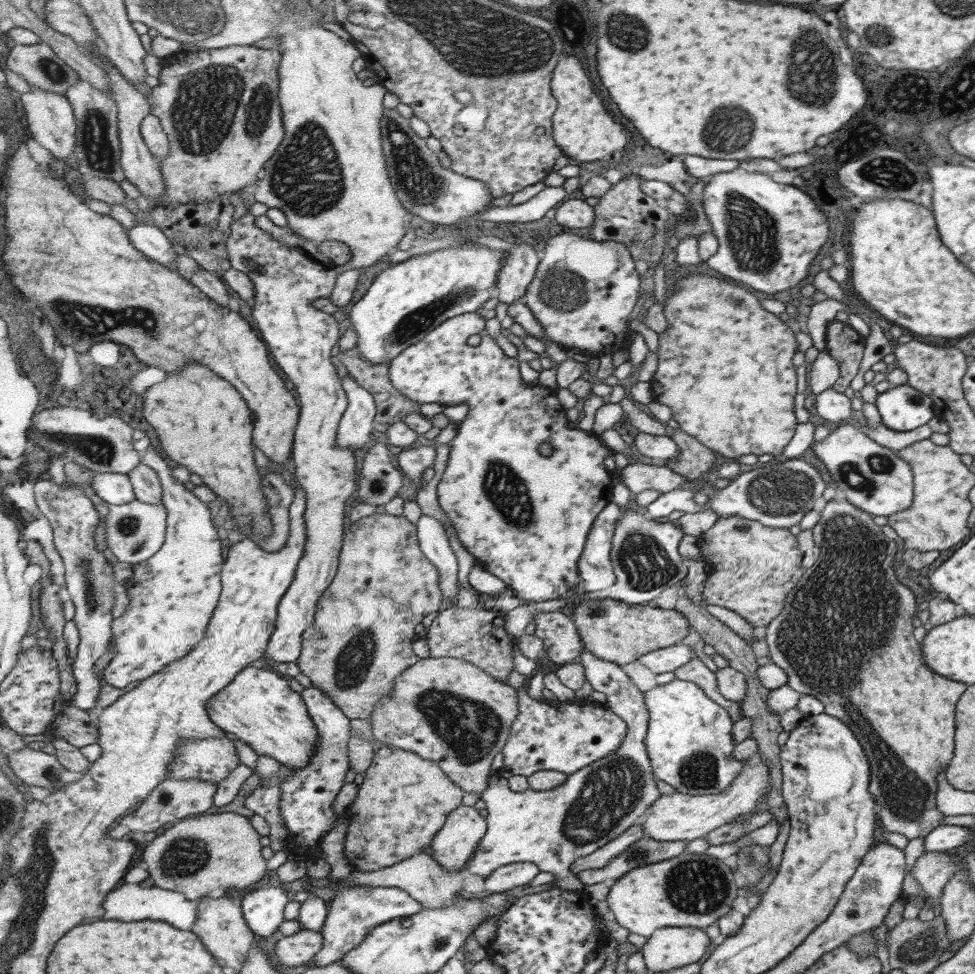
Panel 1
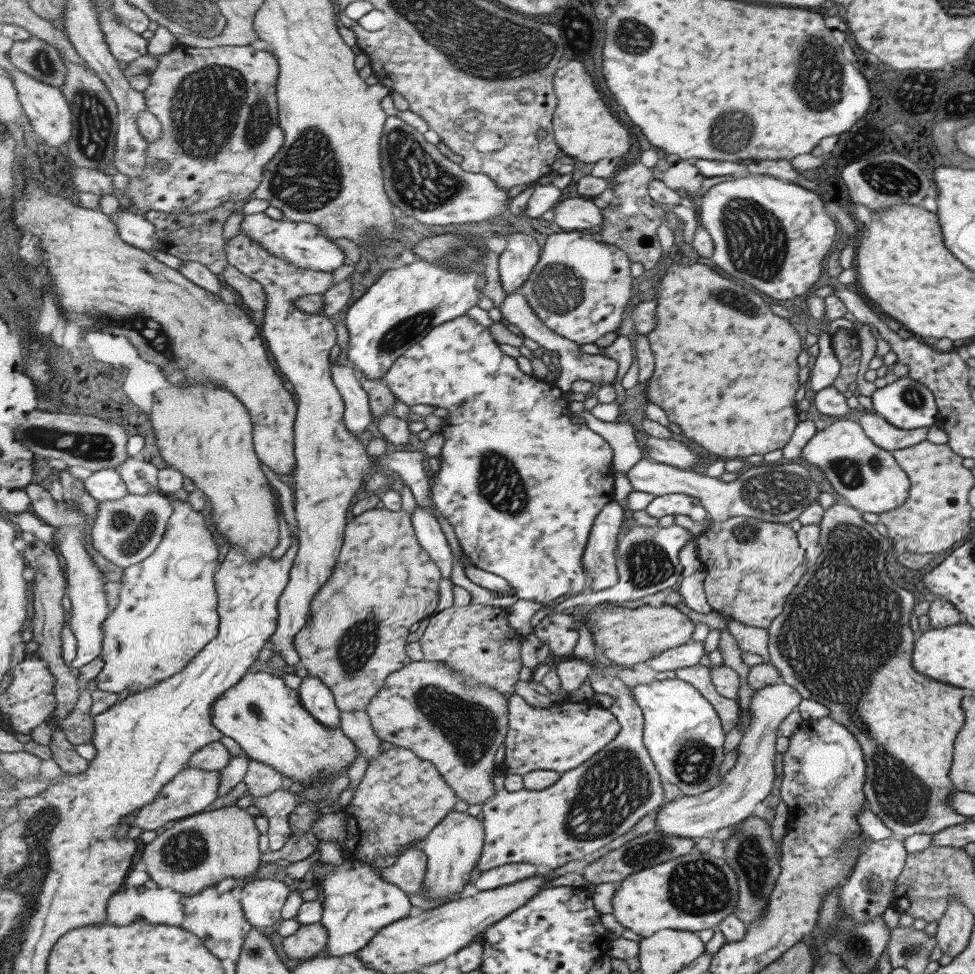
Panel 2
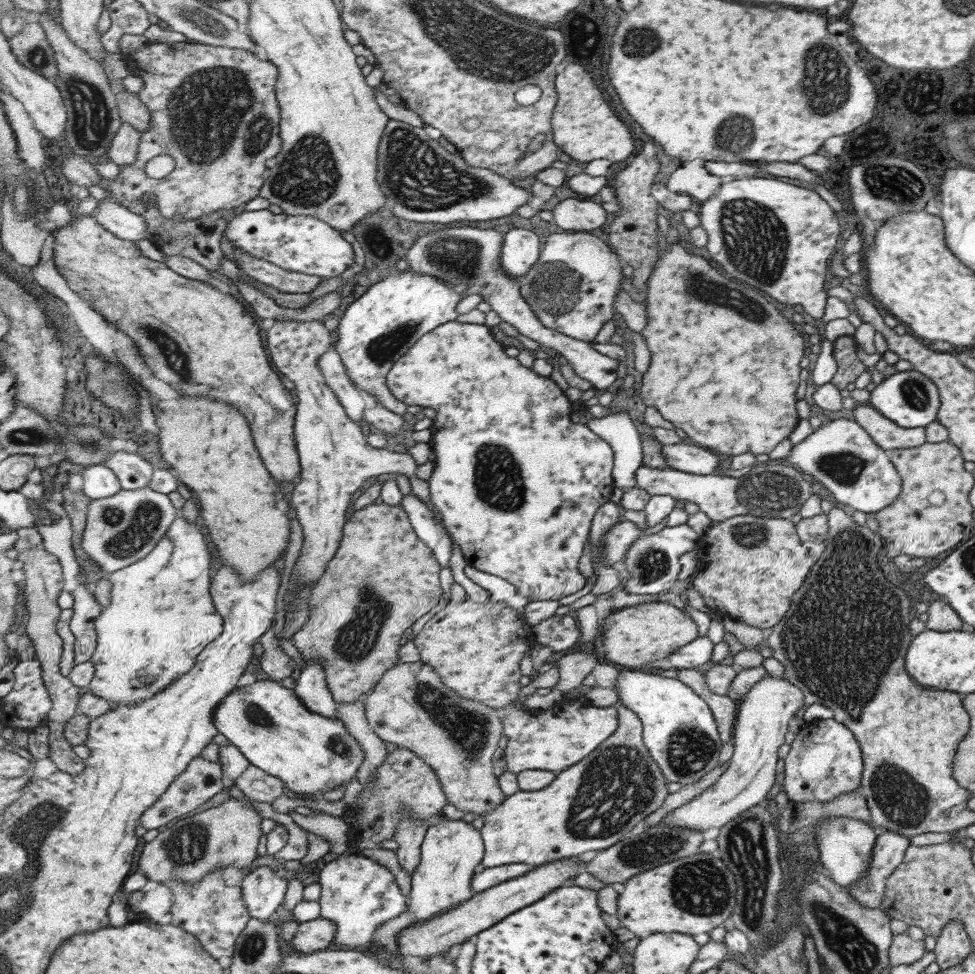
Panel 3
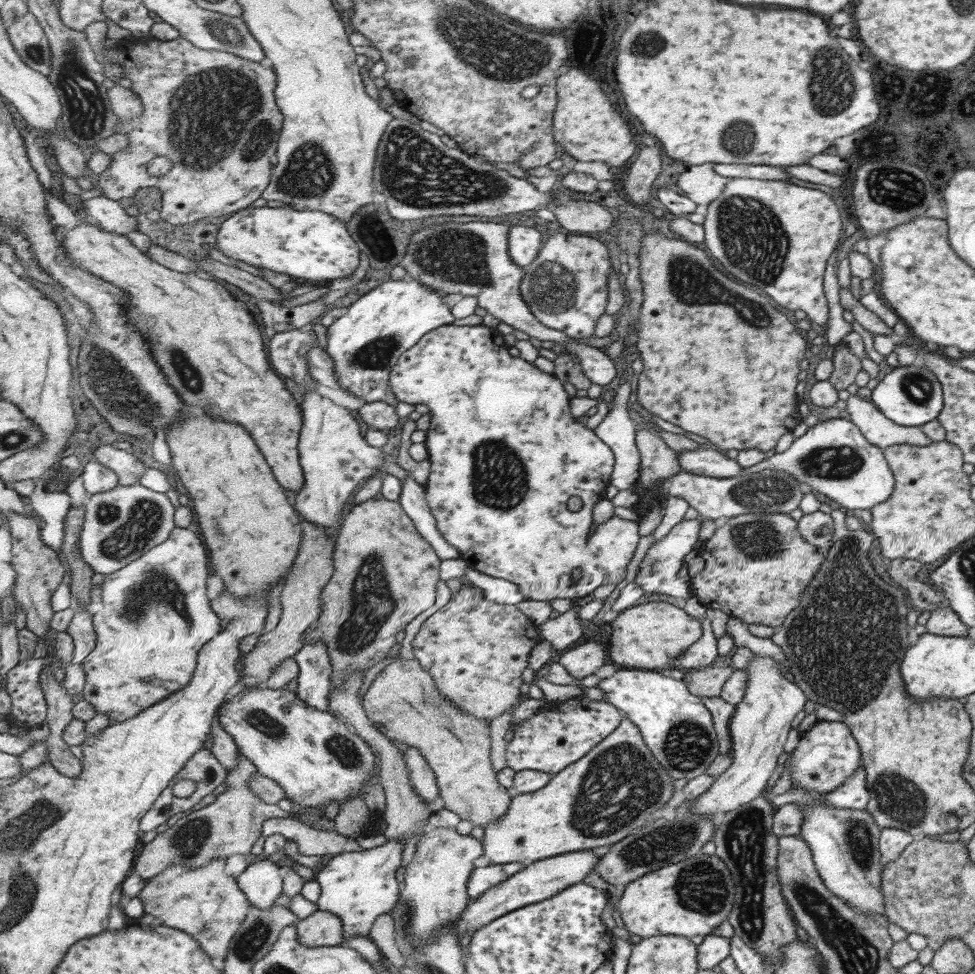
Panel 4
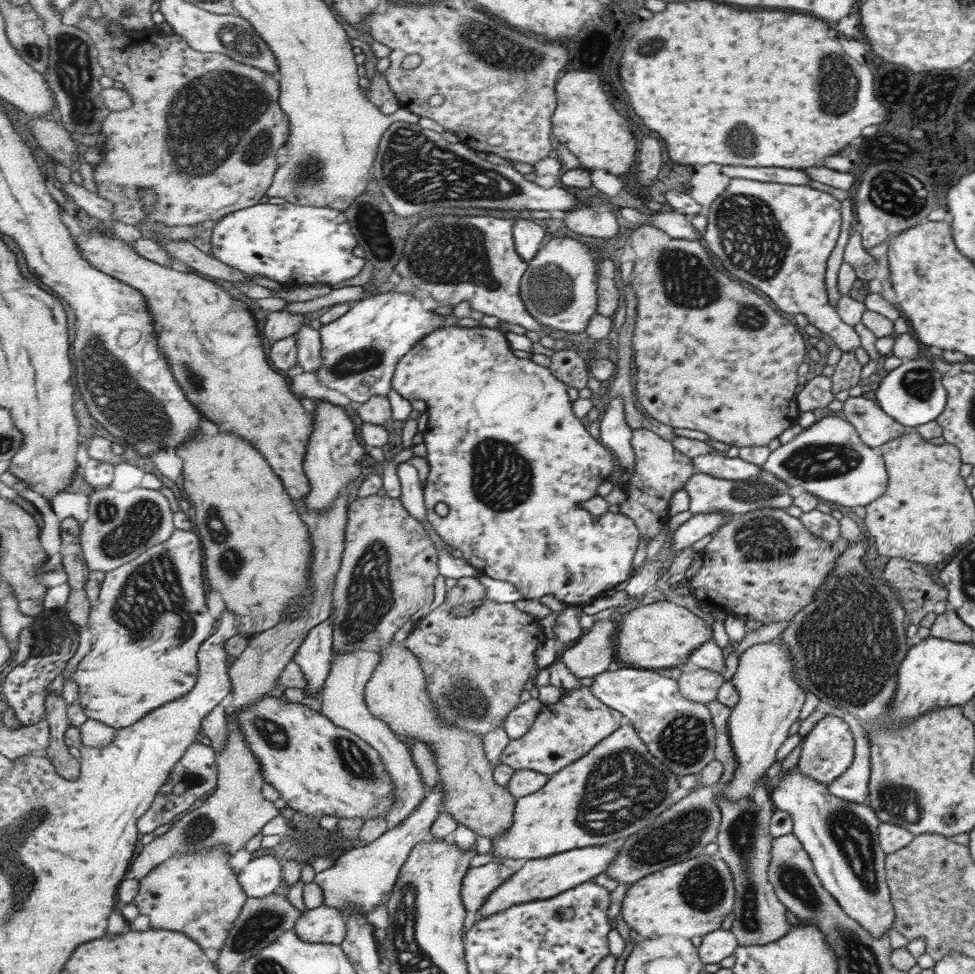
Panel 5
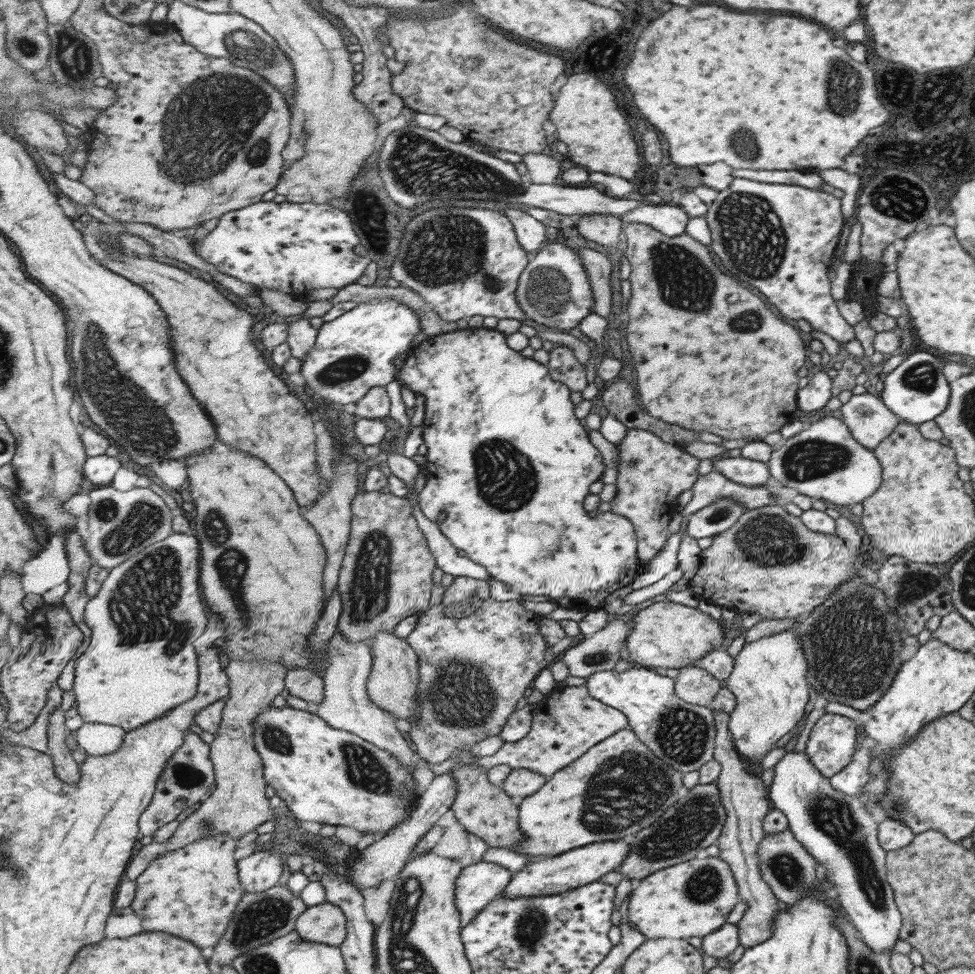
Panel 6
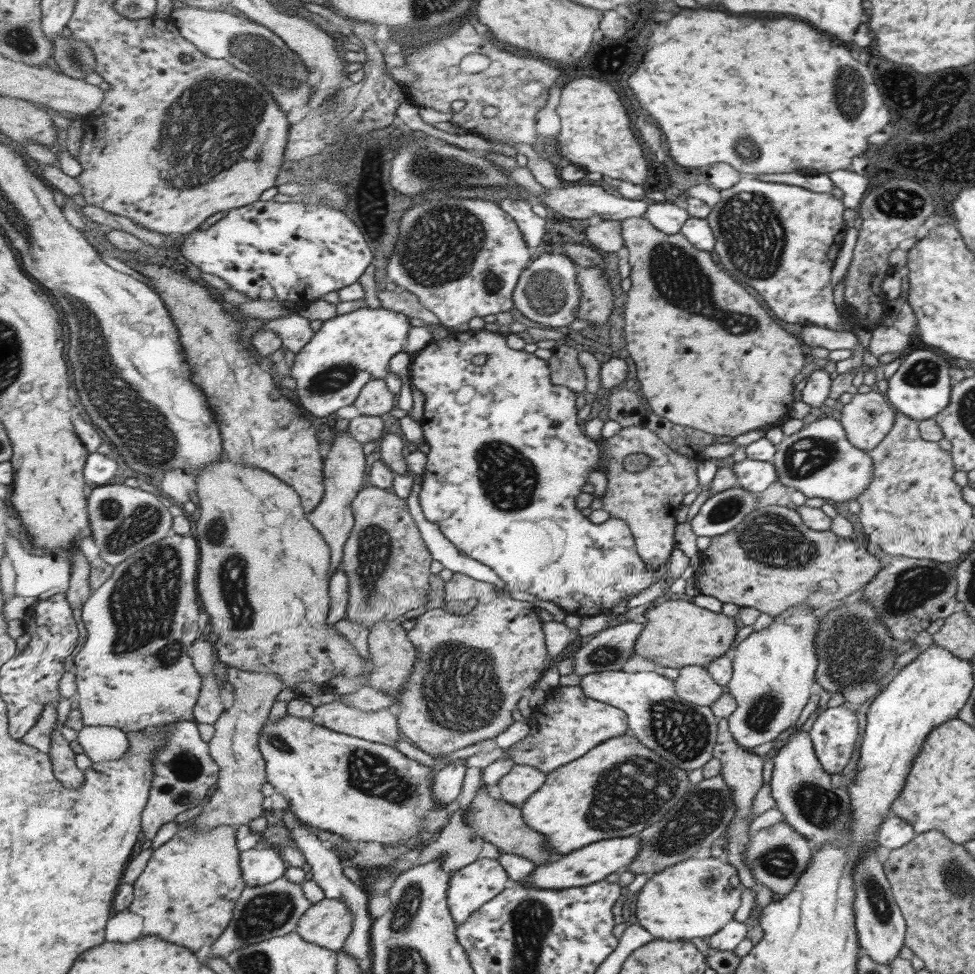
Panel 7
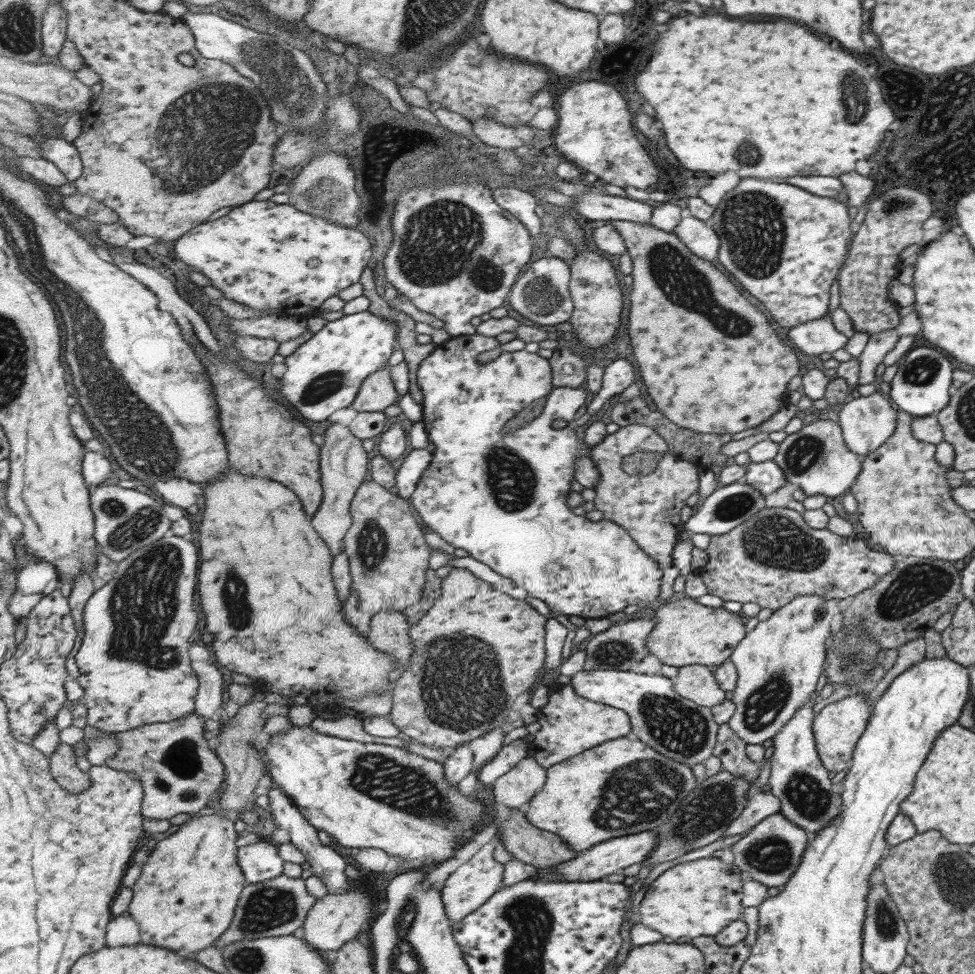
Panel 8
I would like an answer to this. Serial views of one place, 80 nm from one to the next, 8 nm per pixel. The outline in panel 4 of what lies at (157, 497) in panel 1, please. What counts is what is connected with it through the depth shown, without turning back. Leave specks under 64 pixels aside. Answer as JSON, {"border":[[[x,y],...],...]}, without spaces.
{"border":[[[108,444],[96,447],[91,457],[115,470],[121,486],[135,486],[137,482],[141,485],[141,478],[149,469],[145,468],[145,464],[142,464],[130,450],[112,448]]]}

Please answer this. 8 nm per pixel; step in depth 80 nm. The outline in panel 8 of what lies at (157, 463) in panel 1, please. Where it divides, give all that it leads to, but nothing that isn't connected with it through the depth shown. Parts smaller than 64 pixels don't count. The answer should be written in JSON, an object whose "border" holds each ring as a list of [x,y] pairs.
{"border":[[[169,534],[161,540],[153,542],[149,546],[145,546],[135,553],[131,553],[129,557],[121,561],[115,570],[115,574],[111,581],[107,582],[101,589],[88,600],[84,612],[84,622],[86,626],[84,641],[78,653],[75,655],[76,663],[80,668],[78,681],[86,690],[82,700],[88,706],[88,724],[96,726],[104,732],[125,732],[128,730],[138,729],[143,725],[151,723],[171,722],[178,718],[183,718],[189,713],[196,710],[197,696],[200,691],[200,678],[192,666],[192,658],[190,657],[190,648],[197,638],[197,622],[199,622],[199,614],[195,612],[195,594],[198,588],[198,574],[200,563],[200,550],[197,550],[199,544],[187,541],[179,535]]]}

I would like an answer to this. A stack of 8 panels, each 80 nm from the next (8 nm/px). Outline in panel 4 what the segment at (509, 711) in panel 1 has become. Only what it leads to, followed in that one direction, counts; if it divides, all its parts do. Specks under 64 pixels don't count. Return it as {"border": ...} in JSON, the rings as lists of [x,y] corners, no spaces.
{"border":[[[416,658],[395,659],[376,676],[371,677],[364,689],[362,703],[367,716],[382,730],[382,733],[406,749],[415,747],[421,751],[436,772],[442,800],[447,809],[461,819],[469,820],[475,826],[481,826],[484,830],[496,818],[506,816],[514,795],[498,781],[498,771],[494,769],[492,763],[491,720],[477,718],[447,700],[436,686],[433,675],[423,668],[422,663]]]}

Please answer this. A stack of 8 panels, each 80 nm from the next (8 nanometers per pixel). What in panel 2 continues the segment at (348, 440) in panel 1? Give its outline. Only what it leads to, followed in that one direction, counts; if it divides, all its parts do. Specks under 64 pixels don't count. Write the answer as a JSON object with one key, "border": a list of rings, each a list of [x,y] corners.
{"border":[[[339,360],[332,362],[332,377],[346,402],[347,428],[354,435],[361,436],[369,428],[369,424],[375,421],[370,394],[359,382],[356,369],[339,364]]]}

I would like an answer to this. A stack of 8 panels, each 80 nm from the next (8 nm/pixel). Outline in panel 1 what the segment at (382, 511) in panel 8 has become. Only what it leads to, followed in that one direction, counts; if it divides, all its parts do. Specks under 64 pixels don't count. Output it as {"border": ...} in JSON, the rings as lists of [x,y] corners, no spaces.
{"border":[[[388,513],[375,514],[375,516],[363,518],[363,520],[355,522],[355,524],[351,524],[350,529],[347,531],[343,544],[343,553],[340,554],[338,574],[331,583],[330,588],[326,590],[318,602],[319,610],[316,614],[315,626],[303,633],[302,656],[298,660],[297,665],[301,672],[305,673],[312,680],[312,684],[323,689],[350,719],[371,720],[378,702],[383,697],[390,697],[399,675],[403,674],[407,668],[410,668],[410,666],[413,666],[421,659],[413,654],[413,644],[419,639],[417,632],[415,632],[415,626],[419,626],[427,615],[433,612],[440,612],[443,609],[443,594],[439,569],[423,553],[422,546],[419,543],[417,525],[409,522],[405,516],[393,516]]]}

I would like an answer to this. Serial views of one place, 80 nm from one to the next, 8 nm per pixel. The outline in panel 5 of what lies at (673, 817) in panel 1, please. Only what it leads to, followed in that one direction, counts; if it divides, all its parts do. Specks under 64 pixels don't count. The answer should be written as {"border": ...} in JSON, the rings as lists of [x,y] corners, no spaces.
{"border":[[[778,637],[769,642],[753,644],[745,652],[737,657],[737,667],[735,673],[730,678],[730,683],[738,692],[737,702],[730,707],[729,735],[730,743],[733,747],[734,758],[737,766],[734,776],[728,785],[722,790],[722,797],[730,801],[737,801],[747,797],[754,790],[756,782],[763,776],[763,773],[773,762],[779,746],[791,728],[791,724],[799,718],[799,710],[805,702],[805,694],[802,688],[793,680],[794,660],[792,654],[784,647],[782,640]]]}

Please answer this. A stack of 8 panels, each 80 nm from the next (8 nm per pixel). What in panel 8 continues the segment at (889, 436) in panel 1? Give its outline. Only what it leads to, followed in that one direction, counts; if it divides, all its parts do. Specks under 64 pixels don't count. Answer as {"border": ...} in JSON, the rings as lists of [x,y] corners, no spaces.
{"border":[[[881,392],[868,396],[853,395],[852,400],[844,403],[837,414],[837,422],[841,429],[843,442],[853,454],[864,456],[875,450],[893,434],[898,410]]]}

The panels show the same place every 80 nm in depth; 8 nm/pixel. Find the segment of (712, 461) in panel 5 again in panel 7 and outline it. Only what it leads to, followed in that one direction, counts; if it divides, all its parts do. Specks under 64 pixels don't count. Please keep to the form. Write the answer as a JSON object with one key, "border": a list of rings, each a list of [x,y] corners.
{"border":[[[743,459],[739,463],[726,462],[734,470],[737,486],[753,494],[762,492],[775,480],[775,467],[770,461]]]}

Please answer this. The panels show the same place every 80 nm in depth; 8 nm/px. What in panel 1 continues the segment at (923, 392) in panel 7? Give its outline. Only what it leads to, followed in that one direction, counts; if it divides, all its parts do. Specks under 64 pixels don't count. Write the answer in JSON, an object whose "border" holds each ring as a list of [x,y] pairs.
{"border":[[[907,383],[877,393],[874,405],[881,424],[895,432],[919,428],[934,416],[931,399]]]}

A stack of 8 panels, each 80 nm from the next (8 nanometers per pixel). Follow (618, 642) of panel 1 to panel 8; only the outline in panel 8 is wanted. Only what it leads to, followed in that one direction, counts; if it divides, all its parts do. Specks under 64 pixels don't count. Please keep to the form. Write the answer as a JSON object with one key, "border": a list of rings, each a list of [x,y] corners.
{"border":[[[670,599],[660,604],[652,618],[655,621],[655,630],[648,636],[650,654],[656,656],[661,663],[676,666],[679,669],[689,665],[703,665],[712,667],[722,664],[730,658],[730,654],[738,646],[738,642],[746,636],[745,620],[738,614],[730,614],[721,608],[709,608],[692,599]]]}

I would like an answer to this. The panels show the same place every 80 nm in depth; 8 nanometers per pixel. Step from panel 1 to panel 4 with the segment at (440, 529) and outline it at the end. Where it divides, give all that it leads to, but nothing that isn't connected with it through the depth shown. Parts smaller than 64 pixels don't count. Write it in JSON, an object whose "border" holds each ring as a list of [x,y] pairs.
{"border":[[[409,473],[408,478],[405,479],[399,502],[406,514],[413,519],[423,538],[434,547],[441,560],[446,561],[462,557],[459,550],[449,544],[438,529],[437,519],[435,519],[426,498],[426,488],[413,478],[413,474]]]}

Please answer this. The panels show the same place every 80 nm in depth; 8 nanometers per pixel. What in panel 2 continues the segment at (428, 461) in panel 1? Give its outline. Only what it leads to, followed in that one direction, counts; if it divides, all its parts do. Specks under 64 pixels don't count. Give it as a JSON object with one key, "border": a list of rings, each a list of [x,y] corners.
{"border":[[[242,230],[226,243],[226,251],[228,264],[236,266],[245,275],[257,280],[268,294],[270,303],[263,312],[263,338],[267,339],[272,357],[284,376],[294,385],[294,391],[298,395],[298,417],[294,428],[298,462],[293,474],[296,484],[294,507],[297,507],[295,512],[301,542],[299,554],[290,570],[289,584],[278,602],[278,629],[271,637],[271,650],[277,651],[289,665],[301,665],[300,654],[294,645],[296,634],[309,624],[313,597],[334,573],[346,538],[349,506],[357,490],[363,486],[367,474],[371,474],[375,466],[382,466],[401,476],[404,484],[414,494],[418,507],[431,507],[455,556],[452,581],[470,593],[474,605],[491,604],[497,598],[497,593],[475,584],[466,575],[466,568],[461,565],[464,555],[461,544],[450,523],[435,506],[432,490],[429,490],[429,478],[425,472],[428,468],[425,466],[425,459],[429,456],[424,451],[393,448],[383,456],[373,458],[361,438],[347,428],[346,402],[335,386],[332,363],[329,361],[329,356],[337,344],[335,323],[331,322],[327,315],[305,312],[294,304],[301,296],[325,294],[333,287],[333,274],[295,266],[288,260],[267,252],[262,244],[252,240]]]}

